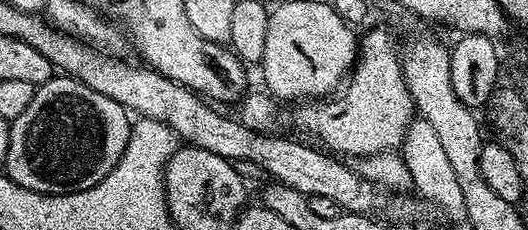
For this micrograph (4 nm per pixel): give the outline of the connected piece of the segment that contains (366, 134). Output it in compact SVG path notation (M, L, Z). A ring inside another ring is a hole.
M373 29L366 37L362 36L357 60L339 96L336 99L313 99L298 109L301 109L297 113L298 127L318 137L313 139L334 155L347 153L355 159L362 159L396 150L414 121L415 106L403 77L399 49L396 44L393 46L392 35L385 29Z

